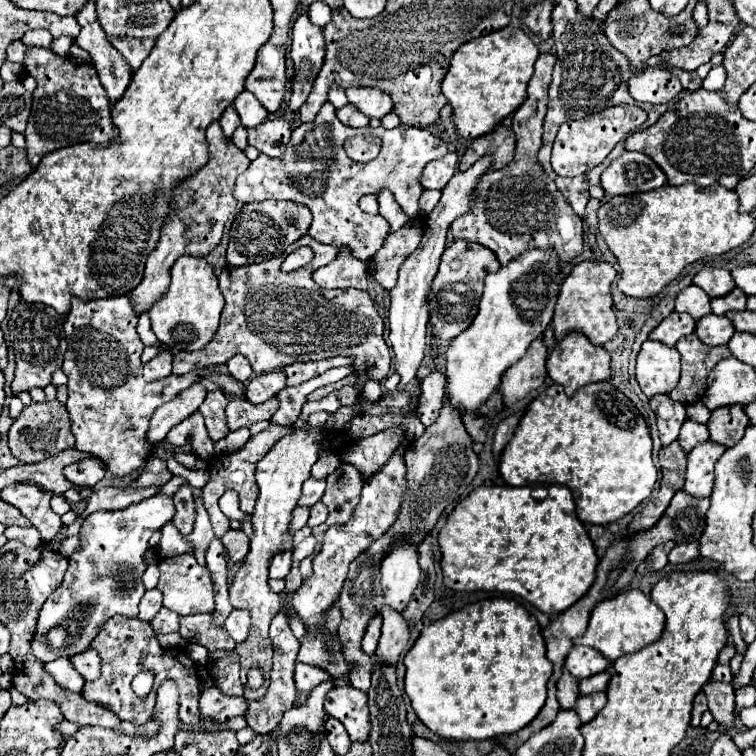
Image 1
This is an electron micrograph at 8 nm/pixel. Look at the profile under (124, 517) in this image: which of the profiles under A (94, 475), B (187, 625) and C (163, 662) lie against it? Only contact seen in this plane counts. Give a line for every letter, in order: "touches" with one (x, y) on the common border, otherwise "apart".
A: apart
B: apart
C: touches (106, 620)

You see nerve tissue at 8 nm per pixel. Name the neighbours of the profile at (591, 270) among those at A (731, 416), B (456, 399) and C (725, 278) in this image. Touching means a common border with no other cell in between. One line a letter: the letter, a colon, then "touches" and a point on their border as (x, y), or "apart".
A: apart
B: touches (556, 302)
C: apart

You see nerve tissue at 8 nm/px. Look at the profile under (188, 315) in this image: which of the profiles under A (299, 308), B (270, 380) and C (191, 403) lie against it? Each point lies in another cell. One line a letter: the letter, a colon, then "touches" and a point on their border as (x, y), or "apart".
A: touches (218, 322)
B: apart
C: apart

